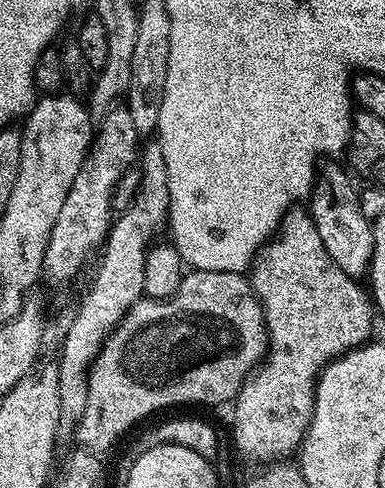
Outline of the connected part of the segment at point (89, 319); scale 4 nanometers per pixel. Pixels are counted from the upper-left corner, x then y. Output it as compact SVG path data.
M151 144L141 149L142 177L138 180L135 200L117 213L106 243L101 249L102 265L90 284L90 293L80 300L79 313L72 328L67 330L66 341L58 354L58 389L60 390L61 416L63 427L73 427L82 416L87 402L87 382L94 357L102 348L102 343L121 320L123 314L137 300L144 296L144 258L150 245L155 243L161 228L165 229L170 215L170 191L168 190L168 170L164 166L164 150L161 144Z

